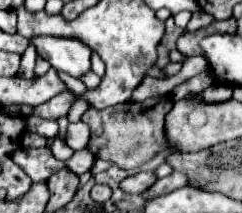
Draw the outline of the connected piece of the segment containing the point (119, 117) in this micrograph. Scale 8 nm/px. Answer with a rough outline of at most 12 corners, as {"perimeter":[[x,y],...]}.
{"perimeter":[[171,97],[89,109],[91,151],[135,169],[167,149]]}

